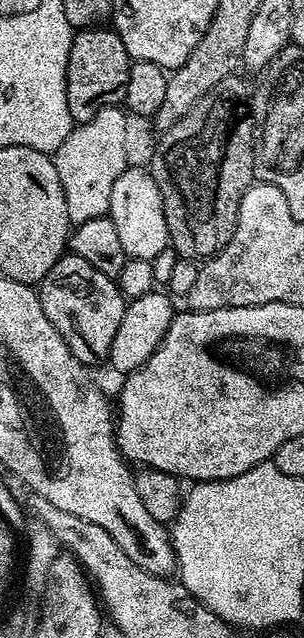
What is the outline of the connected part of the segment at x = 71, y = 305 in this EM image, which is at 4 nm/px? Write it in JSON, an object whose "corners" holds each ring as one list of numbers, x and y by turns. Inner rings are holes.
{"corners":[[65,254,40,279,38,291,46,318,50,318,70,354,85,366,103,365,110,354,110,346,114,346,114,334,118,334,126,307,126,298,120,293,119,283,102,274,102,270,94,270,94,266,83,258]]}

